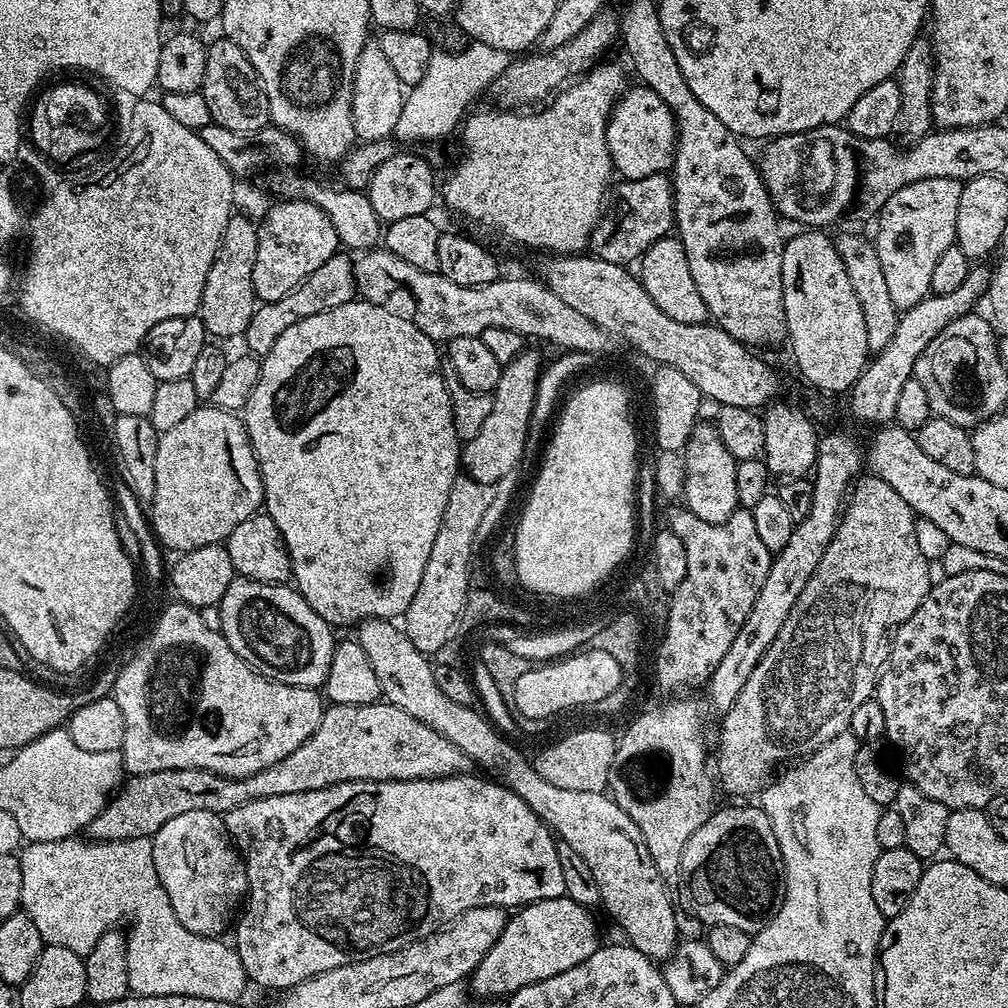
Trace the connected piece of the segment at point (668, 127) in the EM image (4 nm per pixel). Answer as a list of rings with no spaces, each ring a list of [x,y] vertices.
[[[629,87],[617,100],[606,126],[606,142],[613,169],[625,180],[667,173],[676,156],[676,119],[670,106],[666,106],[652,88],[635,87]]]

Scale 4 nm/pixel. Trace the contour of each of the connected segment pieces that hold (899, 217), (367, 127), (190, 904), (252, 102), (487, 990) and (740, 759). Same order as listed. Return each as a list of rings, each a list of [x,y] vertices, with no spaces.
[[[926,178],[922,182],[914,182],[902,186],[885,202],[878,213],[880,225],[876,228],[874,243],[878,250],[878,258],[882,262],[882,270],[886,277],[886,286],[890,293],[890,302],[898,310],[903,310],[922,302],[932,292],[930,277],[934,274],[934,265],[938,257],[950,250],[956,242],[956,219],[958,218],[958,198],[962,198],[964,184],[950,178]]]
[[[368,39],[362,54],[358,54],[352,75],[352,121],[357,141],[371,142],[391,137],[398,126],[398,114],[402,114],[405,95],[405,85],[400,83],[398,74],[394,74],[394,69],[382,55],[379,39]]]
[[[210,810],[178,814],[178,818],[170,818],[151,837],[151,842],[156,873],[170,898],[170,906],[174,906],[178,922],[199,936],[219,937],[224,934],[220,932],[227,928],[229,931],[248,886],[248,873],[245,861],[228,835],[223,815]]]
[[[219,39],[207,45],[206,78],[202,89],[206,106],[210,106],[212,123],[235,132],[257,132],[269,127],[268,99],[254,66],[250,66],[250,58],[242,54],[233,40]]]
[[[565,895],[523,905],[509,919],[498,942],[490,946],[482,962],[473,970],[471,991],[480,998],[504,998],[519,988],[554,978],[554,974],[562,974],[562,970],[578,966],[578,962],[590,958],[598,947],[596,920],[592,916],[595,915],[589,909]]]
[[[864,474],[855,481],[844,514],[840,518],[840,525],[836,527],[834,538],[830,538],[830,546],[826,546],[826,554],[822,554],[822,562],[818,562],[818,570],[814,570],[814,574],[810,574],[810,582],[806,582],[806,590],[802,590],[802,594],[798,594],[798,602],[794,602],[794,610],[790,610],[790,618],[786,618],[782,630],[778,630],[778,638],[774,638],[770,650],[766,650],[766,654],[762,654],[758,666],[754,666],[754,674],[750,674],[746,686],[742,686],[742,694],[738,694],[734,706],[730,706],[730,710],[723,713],[724,725],[720,728],[720,753],[717,756],[715,753],[714,756],[715,771],[716,768],[720,771],[718,784],[721,789],[724,787],[732,796],[748,796],[751,792],[756,791],[759,793],[768,787],[774,773],[781,766],[787,765],[797,758],[808,756],[811,752],[817,752],[823,744],[839,741],[843,737],[840,735],[848,732],[850,718],[854,718],[854,710],[858,710],[858,706],[862,706],[862,702],[875,697],[876,683],[880,681],[880,674],[888,662],[889,654],[892,653],[892,636],[890,634],[895,633],[900,624],[906,622],[906,618],[910,618],[910,614],[914,614],[914,610],[918,610],[918,606],[922,606],[922,598],[926,598],[926,594],[934,583],[934,576],[928,573],[930,561],[922,554],[922,550],[918,550],[918,537],[914,535],[917,519],[911,506],[902,499],[902,494],[898,494],[898,490],[894,490],[894,486],[890,486],[882,477],[875,474]]]

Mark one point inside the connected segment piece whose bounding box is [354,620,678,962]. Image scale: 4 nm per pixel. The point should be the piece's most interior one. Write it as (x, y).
(591, 823)

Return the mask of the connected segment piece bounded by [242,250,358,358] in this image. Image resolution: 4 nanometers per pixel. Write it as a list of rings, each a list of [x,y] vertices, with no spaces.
[[[344,250],[337,251],[336,255],[326,258],[310,278],[303,280],[296,289],[286,298],[278,298],[278,302],[261,303],[256,313],[250,318],[250,326],[246,326],[242,337],[247,351],[251,355],[262,358],[278,342],[278,337],[287,328],[294,326],[294,322],[302,322],[302,318],[310,318],[314,314],[322,314],[326,310],[334,310],[334,306],[346,306],[346,302],[357,299],[356,265],[353,257]]]

